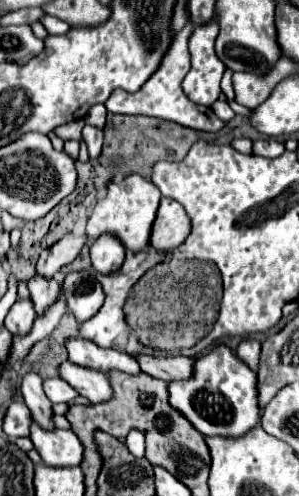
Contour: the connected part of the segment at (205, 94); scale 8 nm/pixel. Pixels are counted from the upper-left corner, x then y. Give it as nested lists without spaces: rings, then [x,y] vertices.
[[[212,17],[208,23],[202,23],[190,35],[190,57],[192,67],[182,81],[182,89],[190,101],[210,107],[222,93],[220,79],[226,71],[226,65],[216,57],[214,41],[218,35],[218,21]]]

